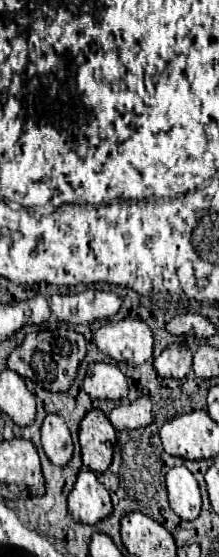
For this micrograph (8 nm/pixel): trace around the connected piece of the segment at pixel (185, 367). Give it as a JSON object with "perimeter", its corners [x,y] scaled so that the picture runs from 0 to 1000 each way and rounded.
{"perimeter":[[[763,619],[699,655],[735,677],[845,680],[872,666],[872,627],[854,619]]]}

